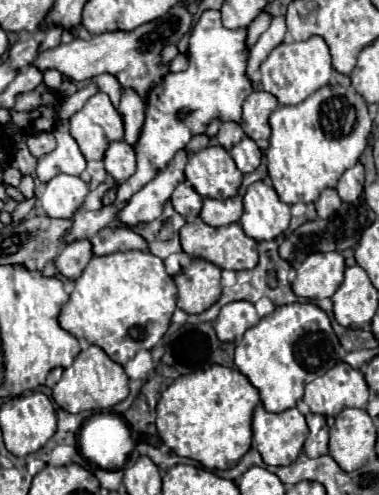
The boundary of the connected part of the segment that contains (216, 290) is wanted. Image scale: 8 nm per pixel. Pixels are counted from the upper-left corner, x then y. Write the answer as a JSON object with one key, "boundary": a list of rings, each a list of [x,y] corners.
{"boundary":[[[194,258],[190,266],[174,276],[178,288],[178,308],[186,314],[200,314],[222,296],[220,268],[212,262]]]}

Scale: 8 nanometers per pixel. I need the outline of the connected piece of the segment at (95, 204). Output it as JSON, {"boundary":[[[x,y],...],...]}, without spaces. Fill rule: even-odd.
{"boundary":[[[108,180],[108,182],[102,182],[96,190],[92,190],[92,192],[86,196],[86,200],[84,200],[84,204],[82,204],[82,210],[98,210],[98,208],[102,206],[102,196],[104,196],[110,188],[114,188],[114,184],[116,184],[116,182]]]}

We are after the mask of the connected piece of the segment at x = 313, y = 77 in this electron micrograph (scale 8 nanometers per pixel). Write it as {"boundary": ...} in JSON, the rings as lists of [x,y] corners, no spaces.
{"boundary":[[[312,36],[304,42],[292,42],[292,44],[278,44],[268,58],[260,66],[262,74],[262,90],[270,92],[278,98],[282,106],[294,106],[306,100],[310,94],[314,94],[318,88],[326,86],[332,76],[332,62],[326,42],[320,36]]]}

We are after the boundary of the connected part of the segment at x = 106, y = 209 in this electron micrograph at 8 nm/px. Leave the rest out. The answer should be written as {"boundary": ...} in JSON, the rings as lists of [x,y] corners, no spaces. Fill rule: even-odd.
{"boundary":[[[206,10],[196,26],[192,28],[190,36],[190,48],[188,48],[188,70],[184,72],[170,72],[164,78],[164,84],[154,86],[146,100],[146,122],[140,134],[140,140],[136,144],[136,158],[138,168],[130,180],[124,180],[118,186],[118,196],[114,204],[102,206],[98,212],[82,212],[78,210],[74,214],[74,224],[70,232],[64,238],[64,244],[70,240],[80,238],[92,238],[98,230],[106,228],[110,222],[118,218],[118,212],[128,204],[128,200],[138,192],[142,186],[146,186],[166,164],[172,160],[176,150],[184,148],[192,136],[206,132],[206,126],[210,120],[234,120],[238,122],[242,116],[242,102],[252,92],[250,80],[246,78],[246,60],[248,52],[244,46],[246,30],[228,30],[220,22],[218,10]],[[178,110],[188,110],[190,114],[180,122],[176,120]]]}

